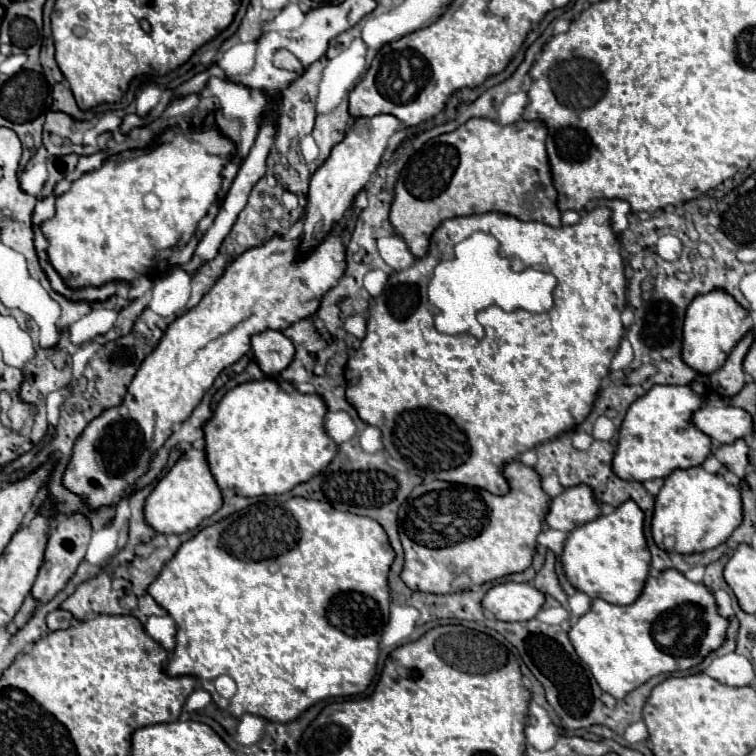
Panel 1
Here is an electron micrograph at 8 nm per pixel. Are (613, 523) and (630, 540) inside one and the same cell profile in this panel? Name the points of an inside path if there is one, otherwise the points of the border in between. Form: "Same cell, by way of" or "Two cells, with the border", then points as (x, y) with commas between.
Same cell, by way of (619, 533)

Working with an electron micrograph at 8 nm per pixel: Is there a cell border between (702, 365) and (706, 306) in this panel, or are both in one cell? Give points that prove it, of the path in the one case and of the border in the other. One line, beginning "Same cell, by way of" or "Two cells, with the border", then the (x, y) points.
Same cell, by way of (699, 360), (704, 340), (710, 314)

